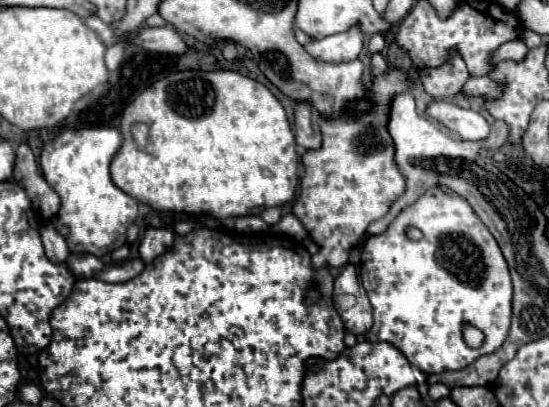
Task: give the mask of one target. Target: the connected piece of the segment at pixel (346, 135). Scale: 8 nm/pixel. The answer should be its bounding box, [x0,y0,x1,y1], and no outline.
[293,55,411,269]

